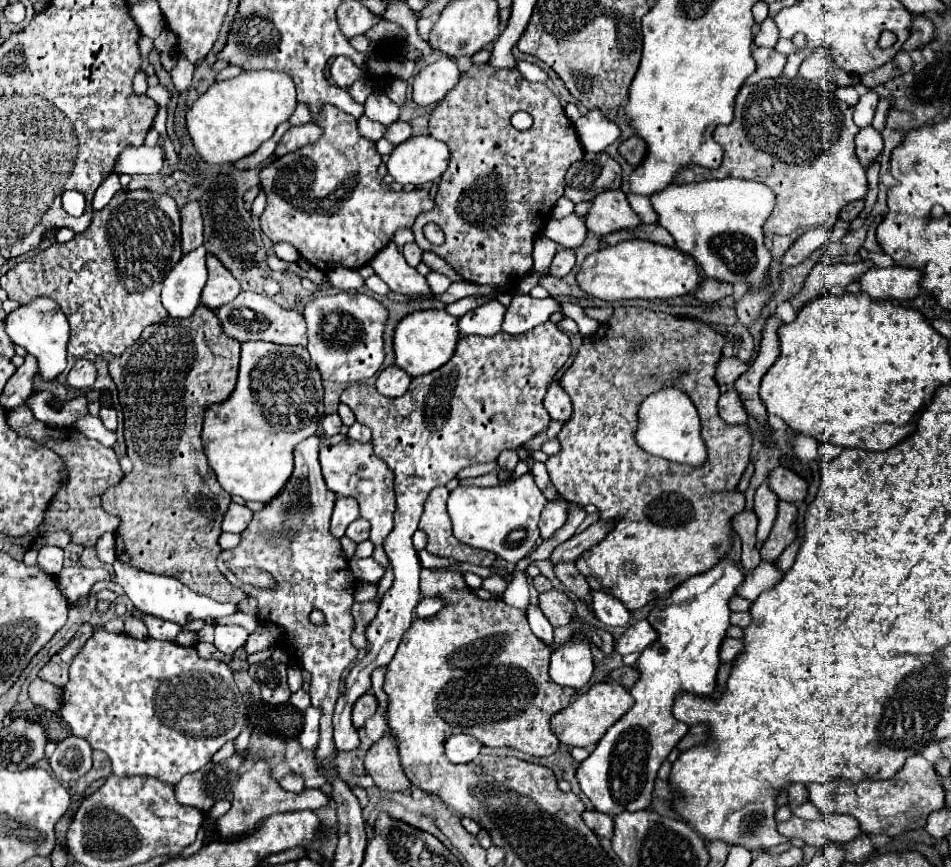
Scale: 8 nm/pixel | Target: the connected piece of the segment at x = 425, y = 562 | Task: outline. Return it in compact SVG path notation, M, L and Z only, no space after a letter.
M426 549L418 553L420 563L426 568L447 568L455 565L457 562L451 558L441 558L429 554Z

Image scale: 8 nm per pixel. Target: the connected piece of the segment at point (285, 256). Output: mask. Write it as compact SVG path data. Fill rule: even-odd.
M274 243L274 253L282 261L298 261L300 253L290 243Z

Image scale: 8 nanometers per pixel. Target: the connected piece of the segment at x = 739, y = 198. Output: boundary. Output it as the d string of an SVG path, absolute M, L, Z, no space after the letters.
M712 179L704 183L690 183L690 185L670 185L664 191L658 191L650 197L652 207L658 215L658 223L668 229L674 237L676 247L690 257L696 257L698 265L708 277L728 281L728 283L748 283L750 287L760 287L768 273L770 265L770 251L764 245L764 231L762 225L774 209L774 193L768 185L758 181L744 181L744 179Z

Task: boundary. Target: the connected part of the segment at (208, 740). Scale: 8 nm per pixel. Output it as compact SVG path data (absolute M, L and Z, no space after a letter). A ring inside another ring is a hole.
M96 629L84 649L74 657L60 713L72 735L86 739L92 749L100 749L110 757L116 777L150 775L174 785L184 775L202 769L246 725L246 703L226 663L202 659L194 647L180 647L172 641L150 637L134 639L126 633L108 633L106 629Z

